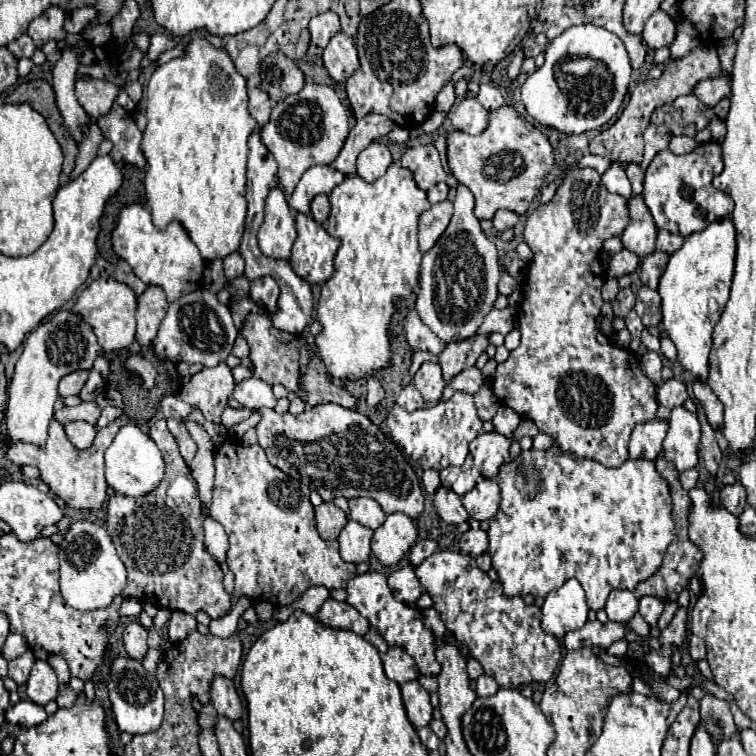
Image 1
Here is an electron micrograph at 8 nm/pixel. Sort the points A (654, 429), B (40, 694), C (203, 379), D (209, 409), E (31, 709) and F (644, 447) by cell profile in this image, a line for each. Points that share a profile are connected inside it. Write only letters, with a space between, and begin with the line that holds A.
A F
B
C D
E

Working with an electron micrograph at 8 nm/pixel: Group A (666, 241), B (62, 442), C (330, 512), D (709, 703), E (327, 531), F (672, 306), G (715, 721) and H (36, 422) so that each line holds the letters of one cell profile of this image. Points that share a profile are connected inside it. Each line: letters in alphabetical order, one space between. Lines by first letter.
A
B
C E
D G
F
H

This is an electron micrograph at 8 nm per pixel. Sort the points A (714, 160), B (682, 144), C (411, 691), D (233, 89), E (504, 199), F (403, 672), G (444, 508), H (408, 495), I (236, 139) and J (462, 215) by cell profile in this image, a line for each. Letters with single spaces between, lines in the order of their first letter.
A
B
C
D I
E
F
G
H
J

